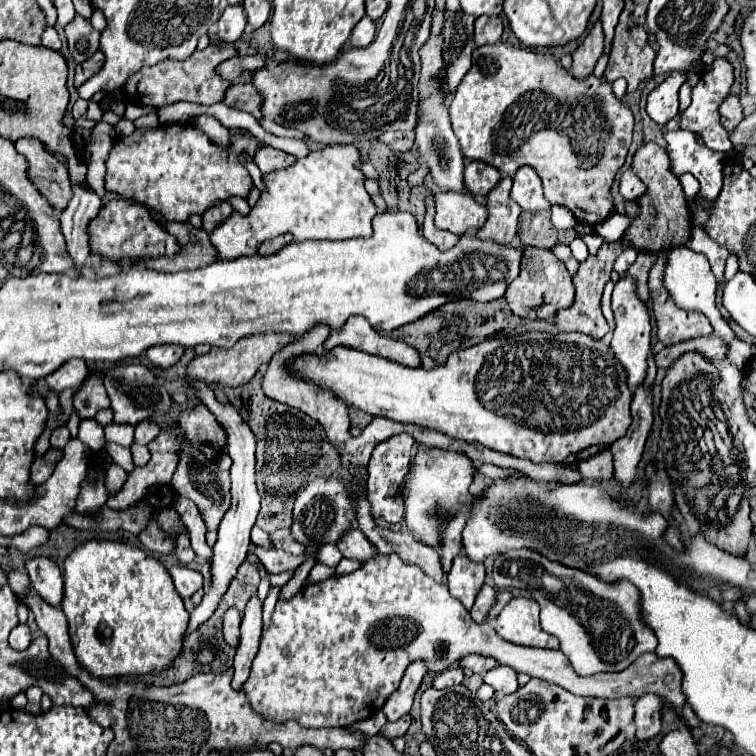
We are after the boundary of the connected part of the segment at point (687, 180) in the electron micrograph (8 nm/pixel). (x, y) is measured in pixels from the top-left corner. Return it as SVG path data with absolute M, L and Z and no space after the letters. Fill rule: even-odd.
M683 175L681 177L681 187L683 187L683 193L685 193L685 203L693 203L697 193L699 193L699 183L693 175Z

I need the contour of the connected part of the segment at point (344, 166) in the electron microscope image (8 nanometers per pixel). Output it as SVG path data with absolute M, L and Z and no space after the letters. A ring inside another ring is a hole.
M333 145L309 153L295 165L265 175L267 191L247 217L233 213L211 233L211 243L221 261L241 255L255 255L259 245L283 233L293 233L297 241L305 239L353 239L373 233L371 219L375 205L363 187L363 173L355 167L359 151L353 145Z

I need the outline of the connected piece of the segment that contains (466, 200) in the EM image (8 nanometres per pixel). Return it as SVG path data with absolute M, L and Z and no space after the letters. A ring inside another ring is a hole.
M467 191L437 193L435 201L437 201L437 215L435 215L437 229L463 235L467 231L481 229L483 223L487 221L487 207Z

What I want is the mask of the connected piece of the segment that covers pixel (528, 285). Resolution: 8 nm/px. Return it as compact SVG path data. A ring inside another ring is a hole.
M525 247L523 263L521 263L521 273L517 279L513 279L507 287L505 299L509 303L509 309L527 319L549 319L553 317L559 309L571 307L575 299L575 289L571 275L563 263L557 263L559 259L545 249L535 249L535 247ZM551 263L557 263L557 269L551 269Z

